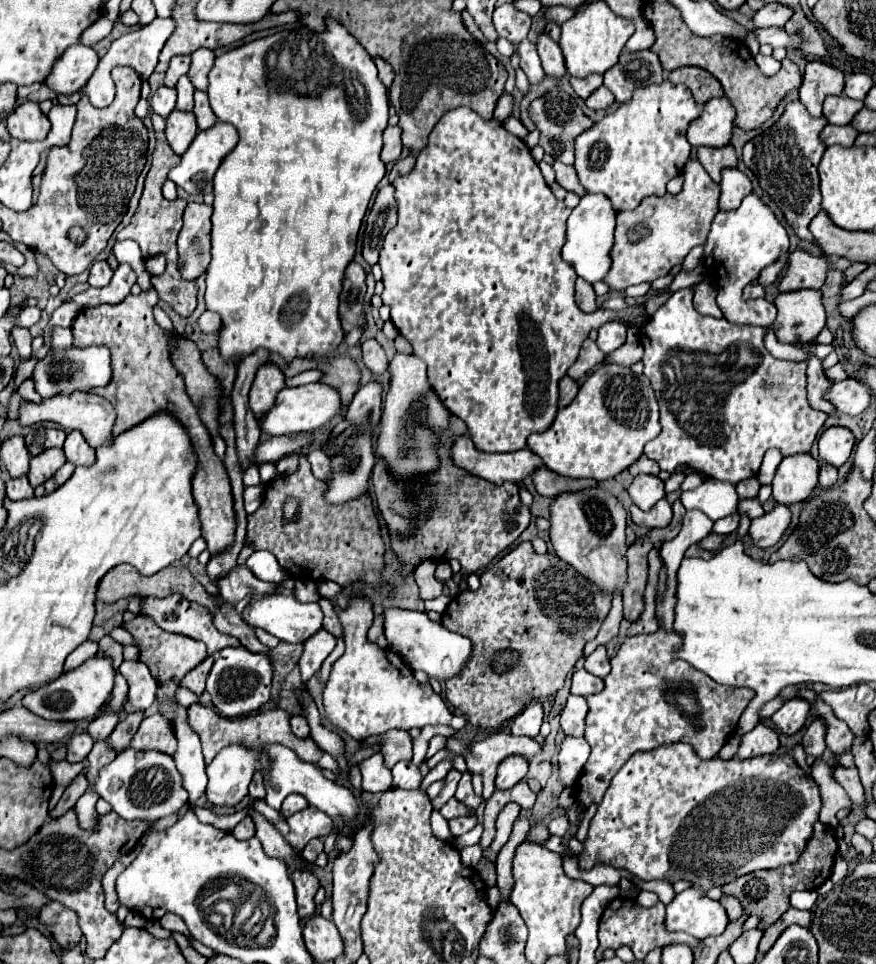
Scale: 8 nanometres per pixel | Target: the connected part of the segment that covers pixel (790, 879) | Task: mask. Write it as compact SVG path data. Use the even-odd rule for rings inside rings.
M816 822L808 848L802 852L796 864L782 866L776 870L758 870L758 872L746 874L730 884L724 884L722 892L728 896L736 896L744 906L746 916L760 918L758 930L766 930L770 924L774 924L782 916L782 912L788 910L788 896L794 890L818 890L830 878L836 852L838 852L838 842L836 842L834 830L822 822Z

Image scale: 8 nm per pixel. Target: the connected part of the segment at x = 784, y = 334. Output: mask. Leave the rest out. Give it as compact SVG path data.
M820 290L784 292L774 300L774 306L778 308L778 316L772 324L772 330L776 332L782 344L810 344L810 346L816 344L818 334L826 326L826 312L824 312Z

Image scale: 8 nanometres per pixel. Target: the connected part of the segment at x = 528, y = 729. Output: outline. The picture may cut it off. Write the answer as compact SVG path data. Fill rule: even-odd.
M538 702L530 704L524 708L522 714L518 714L514 720L512 720L512 734L514 736L530 736L530 738L536 738L540 734L540 726L542 726L542 720L544 720L544 710Z

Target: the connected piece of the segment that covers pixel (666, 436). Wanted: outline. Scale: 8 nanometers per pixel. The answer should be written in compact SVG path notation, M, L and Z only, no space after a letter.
M684 288L684 290L678 290L674 292L668 302L664 306L658 308L658 312L646 320L646 324L640 328L640 344L644 346L644 374L650 378L652 382L652 388L656 392L656 400L658 400L658 406L660 406L660 424L662 424L662 432L658 438L650 440L644 448L644 454L652 460L656 460L660 464L662 470L668 470L670 474L674 472L674 468L678 464L686 464L690 468L696 468L700 470L704 476L708 478L716 478L716 480L726 480L730 484L736 484L740 480L746 480L750 476L754 476L762 464L762 456L768 448L780 448L782 456L790 456L790 454L798 454L798 452L810 452L820 428L824 426L828 414L820 412L820 410L814 410L810 404L808 404L808 396L806 396L806 368L808 368L808 362L788 362L788 360L778 360L774 358L766 346L764 346L764 338L768 334L768 328L762 328L762 326L740 326L740 324L732 324L724 318L712 318L712 316L700 316L694 306L692 306L692 290L690 288Z

